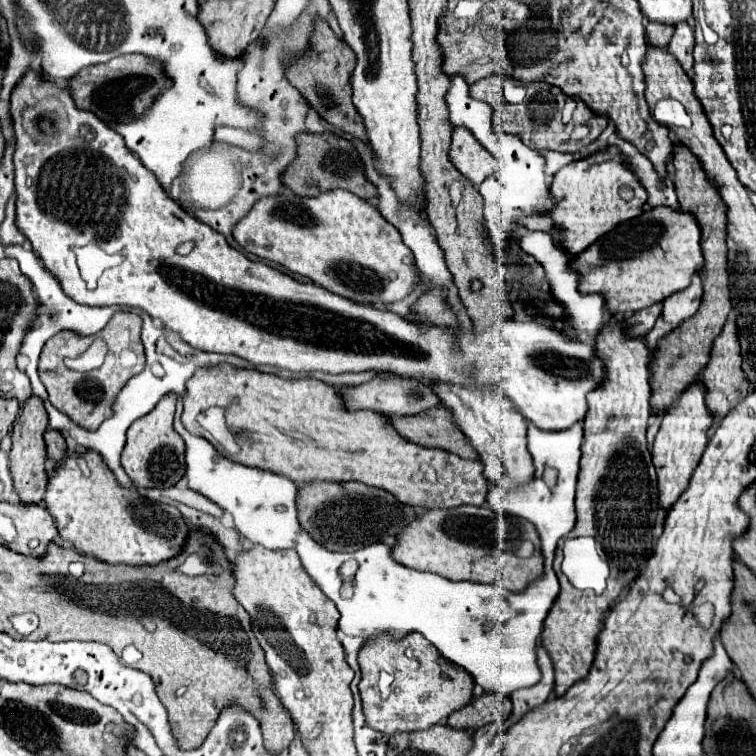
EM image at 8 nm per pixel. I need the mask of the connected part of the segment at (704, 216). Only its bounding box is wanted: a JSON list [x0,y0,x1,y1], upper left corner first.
[650,146,732,412]

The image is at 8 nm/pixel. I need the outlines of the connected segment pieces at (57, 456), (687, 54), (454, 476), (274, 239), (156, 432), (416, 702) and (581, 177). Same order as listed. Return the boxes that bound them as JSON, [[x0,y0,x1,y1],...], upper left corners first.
[[44,430,66,464],[668,22,694,72],[182,364,488,508],[232,188,418,304],[122,394,184,488],[360,634,474,736],[518,148,646,256]]

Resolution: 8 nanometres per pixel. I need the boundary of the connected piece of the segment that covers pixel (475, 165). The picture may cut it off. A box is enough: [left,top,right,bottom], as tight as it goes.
[448,128,500,186]

